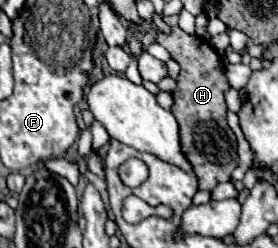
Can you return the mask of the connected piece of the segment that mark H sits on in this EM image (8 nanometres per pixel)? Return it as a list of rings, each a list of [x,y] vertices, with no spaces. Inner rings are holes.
[[[171,26],[171,34],[157,32],[155,42],[161,44],[181,66],[177,88],[173,90],[171,114],[177,118],[181,150],[193,164],[193,172],[199,180],[199,190],[213,190],[219,182],[227,182],[237,166],[237,138],[225,122],[227,104],[223,92],[229,88],[229,82],[223,72],[223,62],[211,44],[199,40],[199,36],[185,34],[179,26]]]

